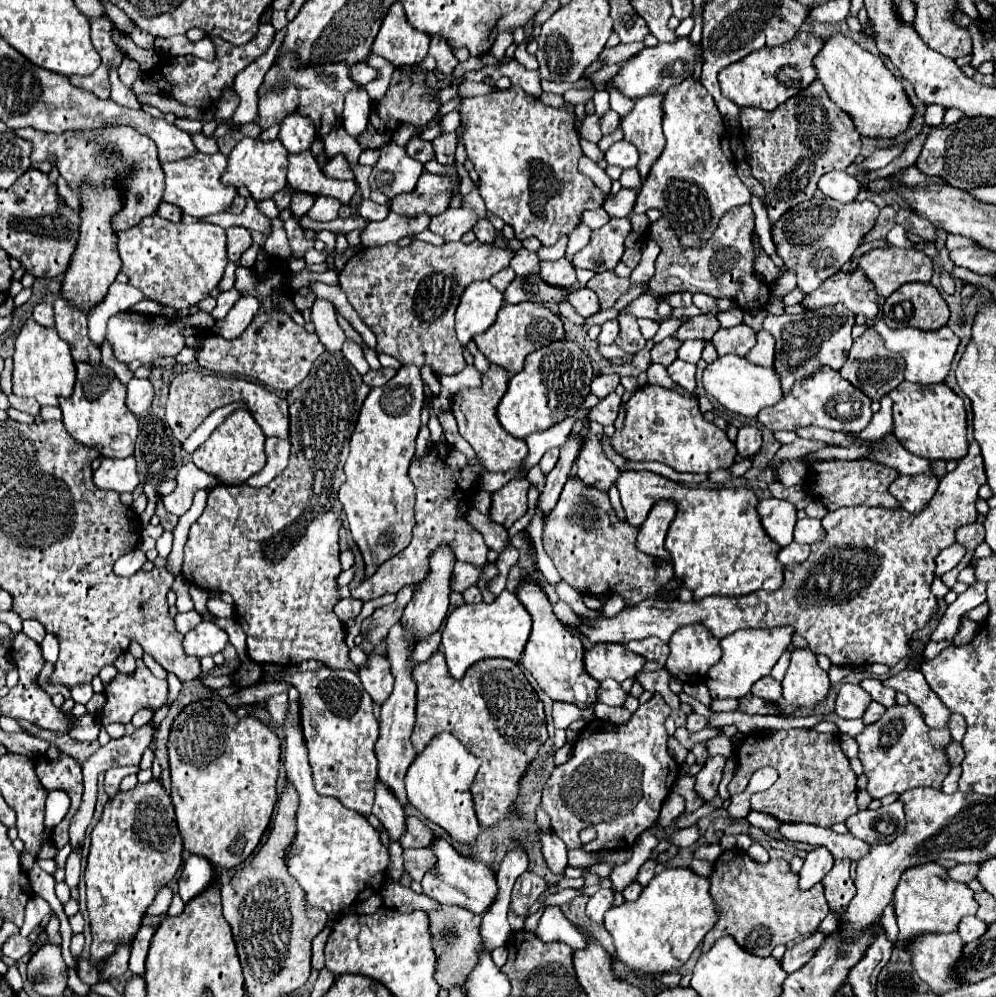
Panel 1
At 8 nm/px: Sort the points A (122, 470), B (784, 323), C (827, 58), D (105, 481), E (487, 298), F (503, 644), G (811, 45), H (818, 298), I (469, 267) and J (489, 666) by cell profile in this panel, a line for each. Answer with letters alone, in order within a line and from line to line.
A D
B
C
E
F
G
H
I
J

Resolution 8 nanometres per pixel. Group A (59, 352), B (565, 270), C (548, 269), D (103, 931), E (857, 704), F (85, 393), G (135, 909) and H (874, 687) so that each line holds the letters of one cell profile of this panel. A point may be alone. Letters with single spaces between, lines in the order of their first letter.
A
B C
D G
E
F
H

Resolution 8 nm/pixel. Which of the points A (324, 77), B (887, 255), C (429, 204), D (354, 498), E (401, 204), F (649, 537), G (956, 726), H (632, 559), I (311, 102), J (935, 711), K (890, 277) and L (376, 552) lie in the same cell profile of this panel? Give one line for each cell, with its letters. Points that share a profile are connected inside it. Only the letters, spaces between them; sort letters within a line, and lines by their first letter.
A I
B K
C E
D L
F
G
H
J

